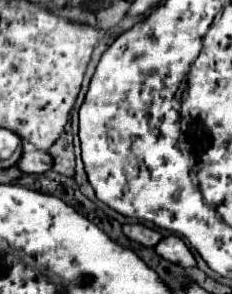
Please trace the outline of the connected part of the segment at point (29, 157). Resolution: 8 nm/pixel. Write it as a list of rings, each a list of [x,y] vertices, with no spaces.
[[[25,149],[23,151],[23,157],[21,161],[17,163],[17,167],[23,171],[23,173],[31,173],[31,175],[39,175],[39,173],[45,173],[53,167],[53,159],[49,153],[45,151],[37,151],[37,149]]]

